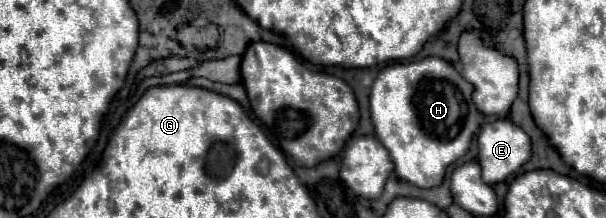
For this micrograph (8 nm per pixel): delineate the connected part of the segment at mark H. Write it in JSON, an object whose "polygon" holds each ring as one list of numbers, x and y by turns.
{"polygon":[[441,57,385,67,373,81,369,103,377,139,387,147,399,179,417,187,441,185,445,171,461,159,479,127,479,111,471,99,473,85]]}

